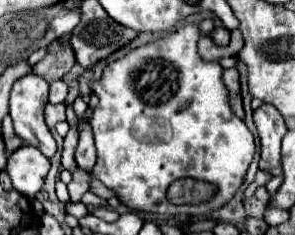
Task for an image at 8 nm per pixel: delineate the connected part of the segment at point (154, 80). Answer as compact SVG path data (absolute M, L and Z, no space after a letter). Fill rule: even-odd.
M188 23L182 29L156 39L152 43L140 45L128 55L110 61L98 81L90 83L90 89L98 95L100 103L90 117L90 127L94 131L98 159L92 171L84 171L76 167L72 181L68 183L70 201L78 203L86 191L90 191L90 183L98 179L108 189L118 193L120 201L132 211L150 211L150 213L166 213L166 215L208 215L214 209L220 209L230 201L230 197L238 191L250 163L254 157L254 137L246 123L238 119L230 109L228 89L222 81L224 69L218 61L204 61L198 55L198 39L202 31L198 31L196 23ZM192 177L206 183L216 185L216 193L212 199L196 205L174 205L166 199L166 189L172 181Z

